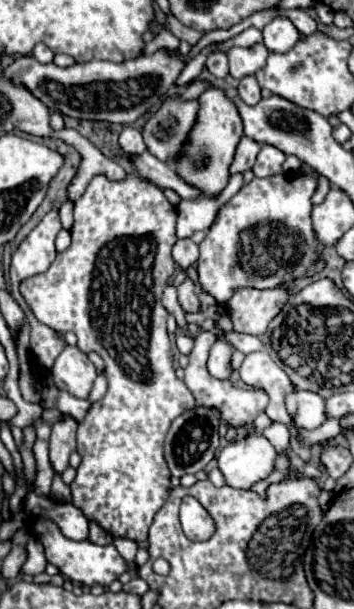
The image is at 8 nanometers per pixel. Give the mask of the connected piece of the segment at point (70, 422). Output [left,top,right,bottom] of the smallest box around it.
[49,417,77,473]

